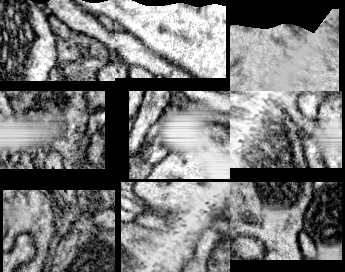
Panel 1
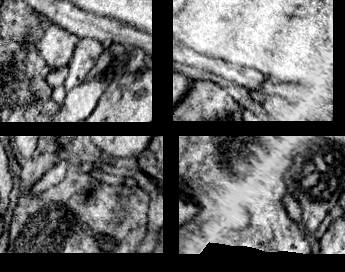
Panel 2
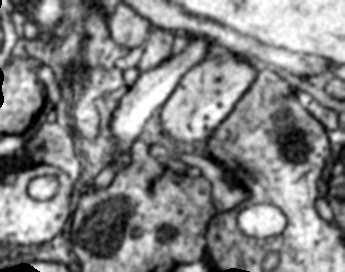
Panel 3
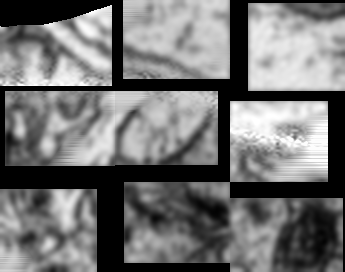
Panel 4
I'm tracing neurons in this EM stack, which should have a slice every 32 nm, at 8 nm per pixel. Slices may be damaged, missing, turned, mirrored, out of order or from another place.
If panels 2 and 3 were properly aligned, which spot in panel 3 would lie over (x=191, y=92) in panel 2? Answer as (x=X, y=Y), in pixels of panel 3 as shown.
(x=253, y=80)

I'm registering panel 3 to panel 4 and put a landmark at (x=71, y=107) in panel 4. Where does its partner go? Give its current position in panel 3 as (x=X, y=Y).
(x=102, y=74)

